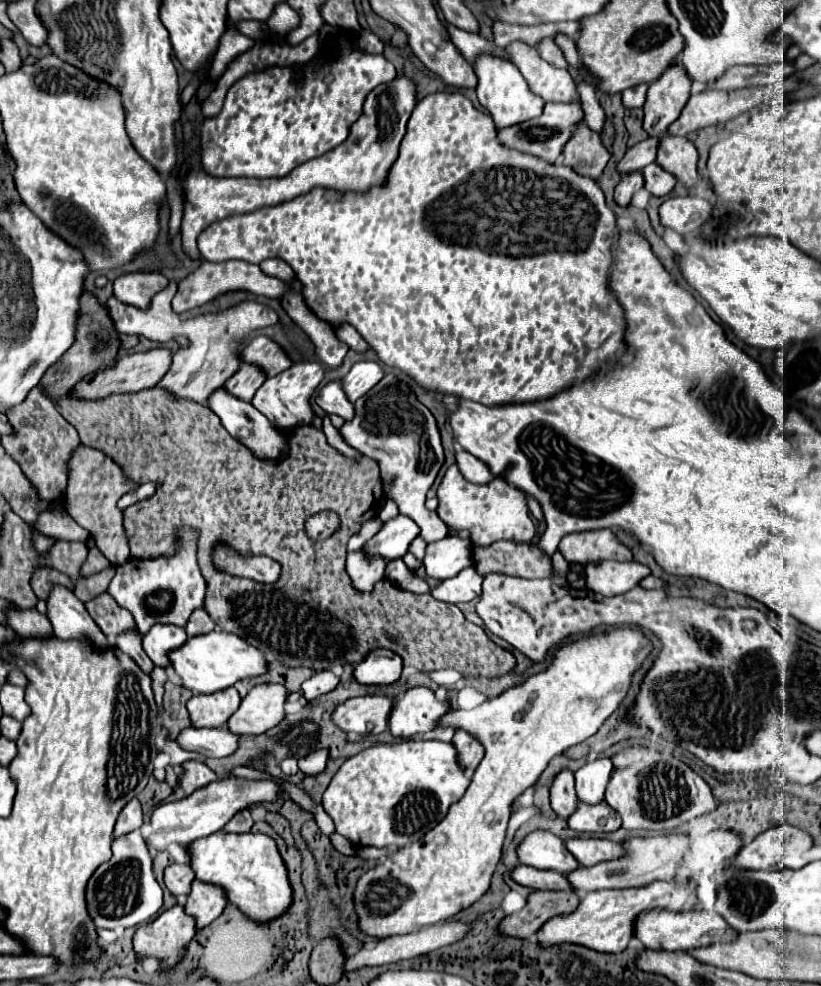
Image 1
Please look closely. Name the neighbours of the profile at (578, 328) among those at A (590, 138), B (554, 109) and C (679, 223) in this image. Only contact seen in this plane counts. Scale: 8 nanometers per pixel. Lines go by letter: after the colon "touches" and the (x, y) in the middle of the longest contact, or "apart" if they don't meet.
A: touches (578, 172)
B: touches (522, 152)
C: apart

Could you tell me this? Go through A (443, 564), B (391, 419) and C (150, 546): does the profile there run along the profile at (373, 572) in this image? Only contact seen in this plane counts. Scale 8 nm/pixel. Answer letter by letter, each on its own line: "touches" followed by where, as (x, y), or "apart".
A: apart
B: apart
C: touches (353, 583)

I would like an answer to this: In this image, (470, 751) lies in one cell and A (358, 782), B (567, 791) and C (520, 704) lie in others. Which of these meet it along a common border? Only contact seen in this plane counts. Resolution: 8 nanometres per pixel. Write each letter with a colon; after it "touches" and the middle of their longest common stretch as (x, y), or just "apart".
A: touches (456, 757)
B: apart
C: touches (477, 740)

